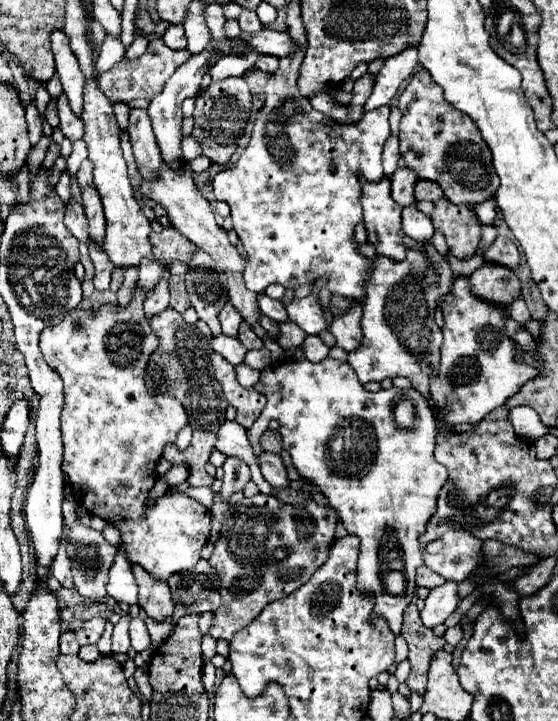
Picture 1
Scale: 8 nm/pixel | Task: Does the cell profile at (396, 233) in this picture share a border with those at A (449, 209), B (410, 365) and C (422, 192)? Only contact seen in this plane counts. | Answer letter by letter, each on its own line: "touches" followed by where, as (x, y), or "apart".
A: apart
B: touches (398, 259)
C: apart

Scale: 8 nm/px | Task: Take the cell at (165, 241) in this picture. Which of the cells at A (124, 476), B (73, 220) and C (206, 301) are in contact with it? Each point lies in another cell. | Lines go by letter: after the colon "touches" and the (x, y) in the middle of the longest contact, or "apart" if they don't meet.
A: touches (159, 260)
B: apart
C: touches (192, 256)

